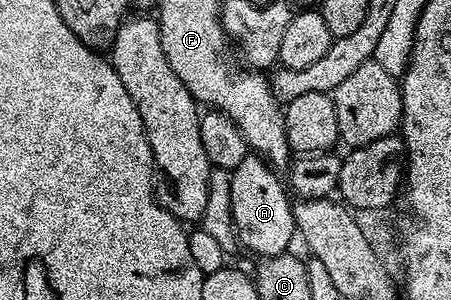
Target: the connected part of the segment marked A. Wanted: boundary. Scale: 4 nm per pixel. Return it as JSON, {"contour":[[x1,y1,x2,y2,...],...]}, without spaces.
{"contour":[[250,153,230,174,231,181,231,213,233,214,233,230,237,236,238,244,249,251,254,251,257,257,267,255,284,255,290,250,289,242,295,239,295,228,293,225,293,206,290,199,285,197,283,179,277,175,270,164,266,163,260,155]]}

